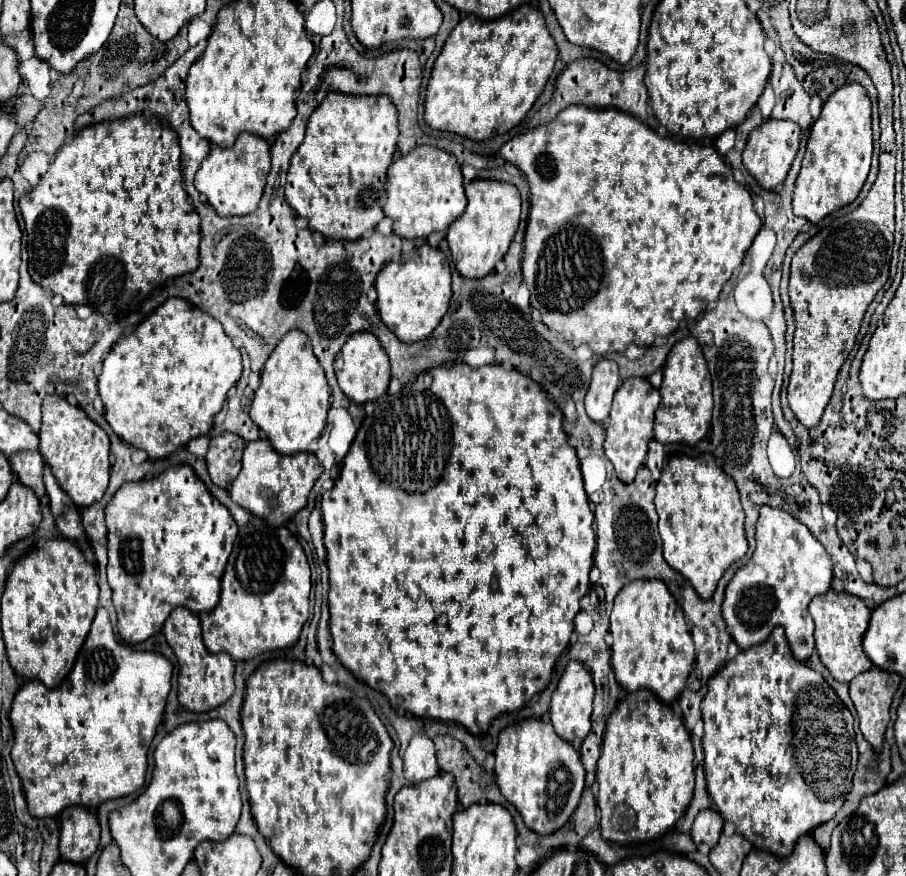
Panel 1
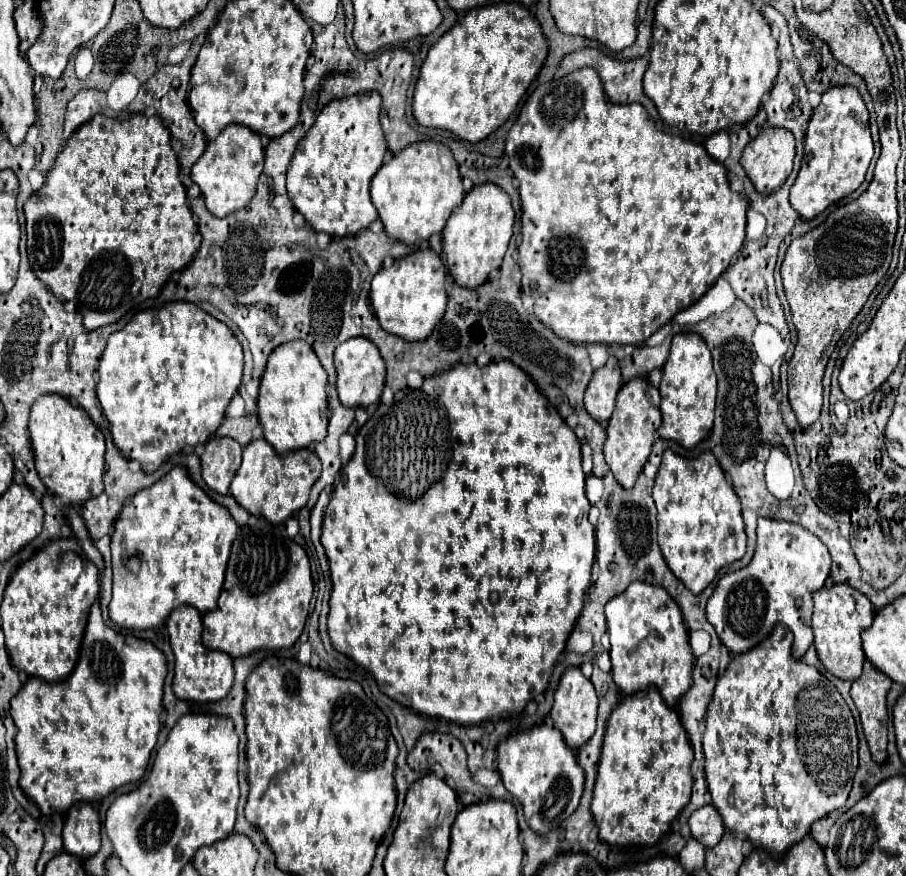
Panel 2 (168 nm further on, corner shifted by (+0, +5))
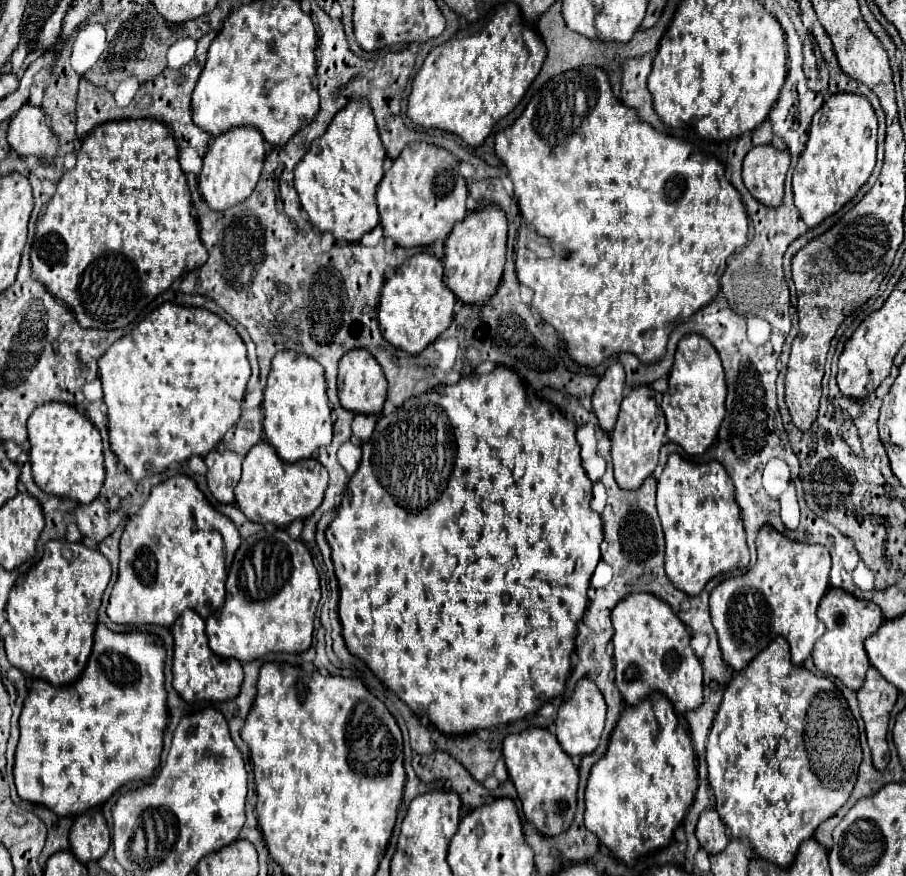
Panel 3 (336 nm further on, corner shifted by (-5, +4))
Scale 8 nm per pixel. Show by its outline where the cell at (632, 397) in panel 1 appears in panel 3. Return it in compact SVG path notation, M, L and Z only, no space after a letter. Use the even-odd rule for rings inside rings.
M650 385L634 387L620 405L618 423L612 433L612 463L614 477L622 489L638 489L646 477L658 465L658 451L666 441L666 419L660 411L662 395L654 391Z

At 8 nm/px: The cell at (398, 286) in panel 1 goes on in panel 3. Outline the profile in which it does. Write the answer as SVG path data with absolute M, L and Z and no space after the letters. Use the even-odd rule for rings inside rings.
M416 253L404 261L380 291L378 323L384 339L412 355L424 351L434 339L448 329L454 317L456 295L444 281L444 265L430 253Z

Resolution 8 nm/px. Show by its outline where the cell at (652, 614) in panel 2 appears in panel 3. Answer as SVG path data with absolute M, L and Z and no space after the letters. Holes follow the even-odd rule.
M630 593L612 609L612 625L614 625L614 671L616 671L616 687L622 693L628 705L638 703L646 693L660 691L674 705L676 713L686 713L702 705L702 665L690 647L690 631L686 625L674 615L672 607L666 605L654 593Z

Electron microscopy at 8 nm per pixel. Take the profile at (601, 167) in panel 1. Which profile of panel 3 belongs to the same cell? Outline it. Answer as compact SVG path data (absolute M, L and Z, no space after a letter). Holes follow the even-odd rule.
M578 67L578 69L570 69L570 71L566 71L566 73L560 73L560 75L552 77L552 79L530 99L528 107L520 113L520 117L518 117L510 127L498 131L498 135L496 135L496 155L498 155L498 157L502 159L502 163L506 165L508 177L510 177L512 183L514 183L514 197L518 199L518 207L520 207L522 221L524 221L524 231L520 231L520 237L518 237L518 253L516 253L516 255L518 255L518 257L516 257L516 273L518 273L518 279L520 279L522 285L526 285L526 287L530 287L530 289L534 291L532 307L542 315L542 319L544 319L546 323L550 323L550 325L564 337L570 355L574 357L574 361L578 361L578 363L582 363L582 365L596 367L596 365L600 365L606 357L610 357L612 353L620 353L620 351L634 353L642 363L652 363L652 361L660 359L662 353L666 351L666 343L668 343L668 337L670 337L672 329L674 329L680 321L686 321L692 313L696 313L700 307L704 307L706 303L710 303L710 301L716 297L716 293L720 291L720 277L722 277L722 273L724 273L724 269L726 269L728 257L730 257L736 249L744 247L746 241L748 241L748 215L746 215L744 203L742 203L742 199L740 199L740 193L734 189L734 185L732 185L732 183L728 181L728 177L726 177L724 165L722 165L716 157L698 151L698 149L692 147L690 143L686 143L686 141L682 141L682 139L676 139L676 137L670 137L670 135L664 135L664 133L656 131L650 123L642 121L634 109L622 105L622 103L612 95L612 87L610 87L608 75L606 75L600 67Z

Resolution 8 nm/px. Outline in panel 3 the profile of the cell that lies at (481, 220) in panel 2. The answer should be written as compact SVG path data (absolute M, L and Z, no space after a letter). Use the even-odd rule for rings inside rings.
M492 203L468 213L466 219L454 225L444 247L444 275L450 291L458 299L464 303L482 303L494 295L506 263L506 241L508 217Z

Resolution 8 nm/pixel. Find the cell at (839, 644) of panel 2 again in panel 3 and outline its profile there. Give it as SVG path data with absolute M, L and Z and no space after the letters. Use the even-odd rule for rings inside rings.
M832 587L832 589L828 589L828 593L822 597L822 601L818 605L818 619L824 621L826 631L814 645L814 651L812 651L814 665L824 675L832 675L832 677L840 679L846 687L858 691L864 683L866 669L870 667L868 655L864 649L864 641L884 621L882 611L878 609L878 605L874 601L858 599L852 593L846 593L844 589Z

